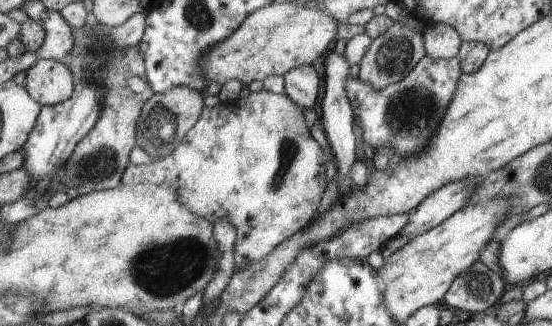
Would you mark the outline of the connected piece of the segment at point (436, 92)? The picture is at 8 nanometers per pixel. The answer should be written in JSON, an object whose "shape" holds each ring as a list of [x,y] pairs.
{"shape":[[[425,55],[401,81],[392,83],[382,90],[375,90],[370,84],[361,82],[359,78],[353,79],[349,75],[346,81],[346,92],[353,108],[355,120],[363,130],[364,143],[373,148],[379,146],[394,148],[394,155],[390,154],[391,158],[407,157],[409,154],[423,149],[430,137],[437,131],[441,118],[445,115],[445,110],[457,89],[457,82],[461,74],[462,69],[457,56],[450,60],[434,60]]]}

